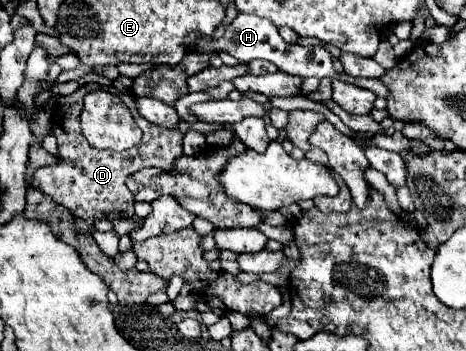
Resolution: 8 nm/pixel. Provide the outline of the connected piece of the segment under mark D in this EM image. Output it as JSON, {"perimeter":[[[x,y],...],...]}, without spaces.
{"perimeter":[[[81,86],[79,90],[61,96],[59,106],[51,114],[51,124],[53,124],[53,134],[57,138],[57,152],[63,158],[63,162],[55,166],[45,166],[39,168],[33,176],[31,186],[39,188],[43,194],[51,196],[57,204],[65,206],[73,216],[83,218],[87,222],[93,222],[95,218],[105,218],[105,220],[115,220],[115,218],[131,218],[133,212],[133,196],[129,188],[125,186],[125,180],[129,174],[147,168],[147,166],[157,166],[161,170],[171,170],[173,160],[183,154],[181,142],[183,142],[183,132],[167,130],[161,126],[155,126],[147,122],[141,114],[137,114],[137,124],[143,130],[143,140],[139,146],[133,146],[131,150],[123,152],[113,152],[113,150],[95,150],[93,146],[87,146],[87,140],[81,134],[79,126],[79,114],[83,110],[83,98],[89,94],[89,86]]]}

